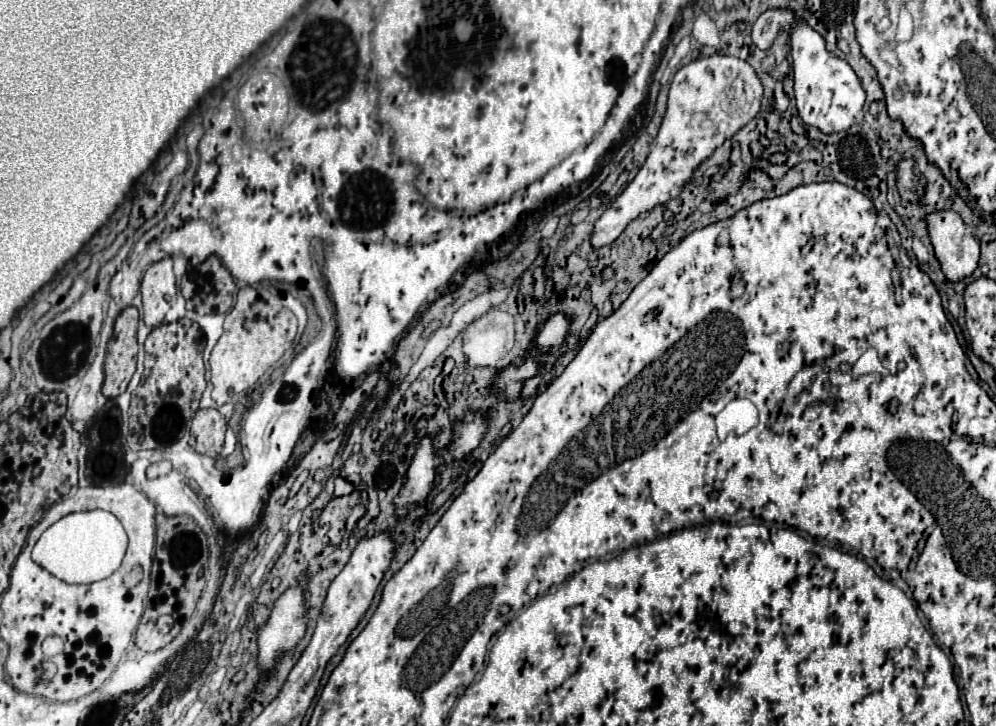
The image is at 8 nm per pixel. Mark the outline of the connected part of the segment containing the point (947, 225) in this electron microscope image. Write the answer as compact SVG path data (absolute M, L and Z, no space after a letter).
M953 210L927 216L929 238L947 280L957 282L971 276L979 260L979 242L967 234L961 216Z

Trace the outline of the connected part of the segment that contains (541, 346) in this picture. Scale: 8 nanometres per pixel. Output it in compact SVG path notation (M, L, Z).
M555 314L551 316L539 330L537 334L537 340L533 344L533 350L541 350L541 352L547 352L551 346L559 346L567 334L567 328L569 328L569 320L567 316L561 316L561 314Z

